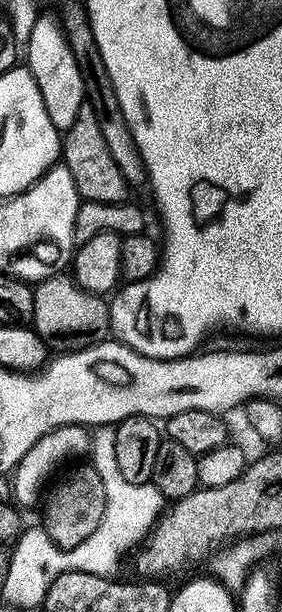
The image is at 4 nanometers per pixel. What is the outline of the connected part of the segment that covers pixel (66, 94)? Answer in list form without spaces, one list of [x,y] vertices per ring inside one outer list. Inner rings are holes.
[[[48,16],[37,17],[24,46],[26,46],[25,63],[39,86],[50,122],[63,134],[77,120],[78,112],[86,104],[86,97],[76,58],[72,54],[61,23]]]

